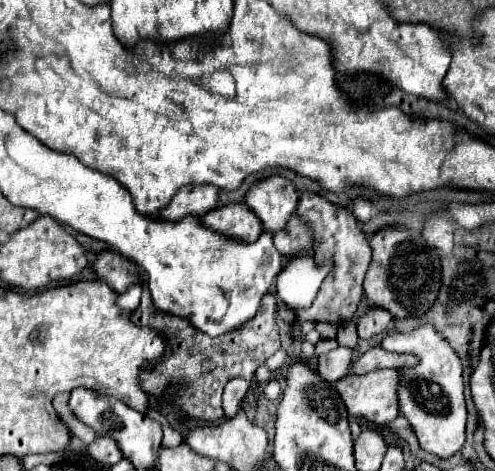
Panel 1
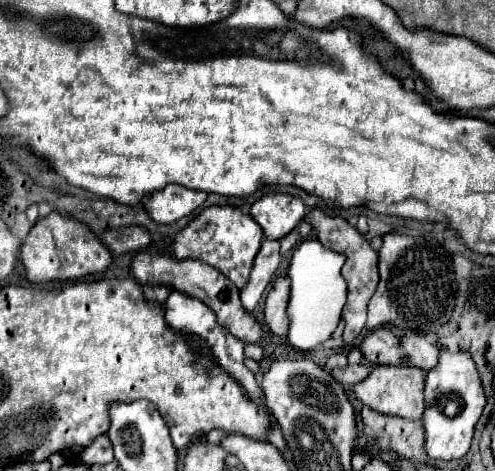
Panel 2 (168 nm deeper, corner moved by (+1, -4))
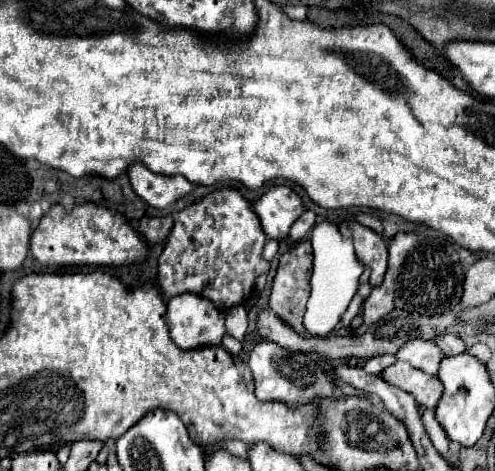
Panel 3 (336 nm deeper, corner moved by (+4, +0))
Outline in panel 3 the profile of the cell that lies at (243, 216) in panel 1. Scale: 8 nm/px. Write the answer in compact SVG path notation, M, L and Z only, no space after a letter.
M218 188L204 196L202 200L186 206L178 212L176 224L168 234L166 248L158 260L158 282L166 298L178 296L178 294L198 294L214 302L214 306L222 312L228 308L242 304L250 298L254 280L260 274L266 274L270 270L270 262L262 260L262 248L266 244L266 234L262 232L260 220L252 208L252 204L236 190L236 188Z

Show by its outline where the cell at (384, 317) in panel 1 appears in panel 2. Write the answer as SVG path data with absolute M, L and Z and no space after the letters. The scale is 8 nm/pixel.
M377 328L363 338L361 352L373 364L383 364L383 366L397 364L397 360L403 360L401 352L395 350L397 344L399 344L399 338L393 332L389 332L387 328Z

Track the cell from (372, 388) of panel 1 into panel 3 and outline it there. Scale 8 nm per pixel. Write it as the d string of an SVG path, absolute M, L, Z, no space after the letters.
M396 362L382 372L382 378L392 386L398 386L412 394L416 402L424 404L426 408L436 408L438 400L442 398L442 382L438 376L426 374L406 362Z

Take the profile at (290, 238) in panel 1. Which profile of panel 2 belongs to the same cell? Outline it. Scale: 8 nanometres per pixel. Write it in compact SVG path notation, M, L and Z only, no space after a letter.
M301 222L297 228L293 228L293 232L289 232L289 236L285 236L285 240L279 240L281 242L281 254L287 256L299 242L303 242L305 238L309 238L311 236L309 230L311 228L309 228L307 222Z

